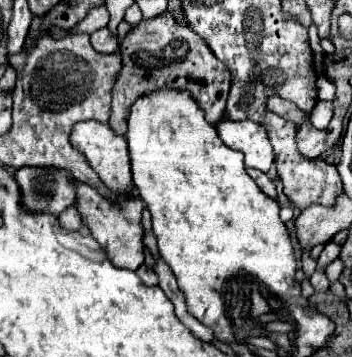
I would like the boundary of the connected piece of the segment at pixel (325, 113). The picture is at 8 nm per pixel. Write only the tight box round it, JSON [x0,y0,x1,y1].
[310,102,332,128]

